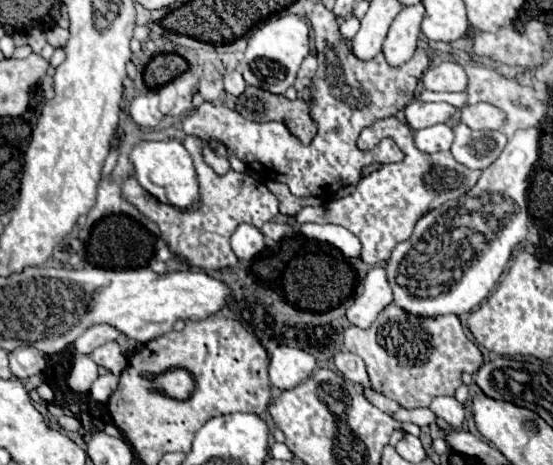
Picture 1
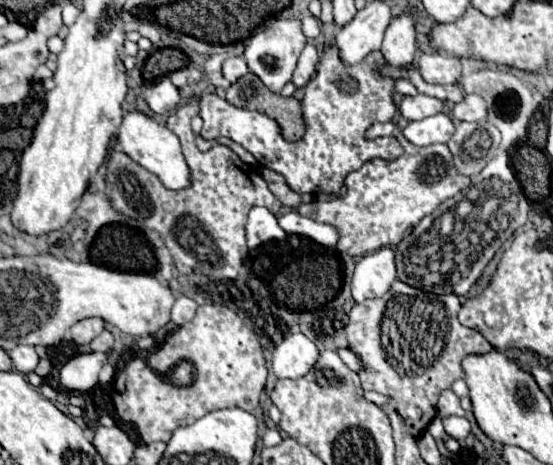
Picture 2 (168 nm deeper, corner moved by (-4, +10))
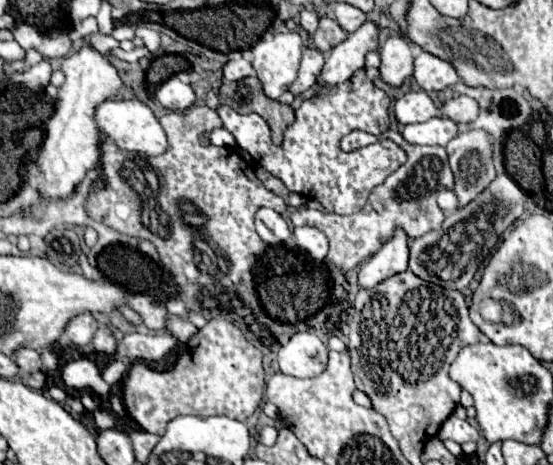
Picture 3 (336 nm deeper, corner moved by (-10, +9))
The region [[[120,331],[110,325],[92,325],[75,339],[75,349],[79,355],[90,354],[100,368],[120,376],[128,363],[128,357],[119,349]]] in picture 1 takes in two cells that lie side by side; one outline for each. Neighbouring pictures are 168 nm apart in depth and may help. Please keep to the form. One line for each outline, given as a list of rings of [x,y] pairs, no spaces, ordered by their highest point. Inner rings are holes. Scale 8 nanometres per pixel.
[[[104,324],[92,325],[75,339],[75,349],[79,351],[79,355],[90,354],[97,347],[119,339],[121,339],[120,331],[115,327]]]
[[[110,341],[110,343],[105,343],[90,353],[91,359],[99,368],[104,368],[105,371],[109,370],[116,376],[120,376],[128,363],[128,357],[127,355],[123,357],[119,344],[119,341]]]

